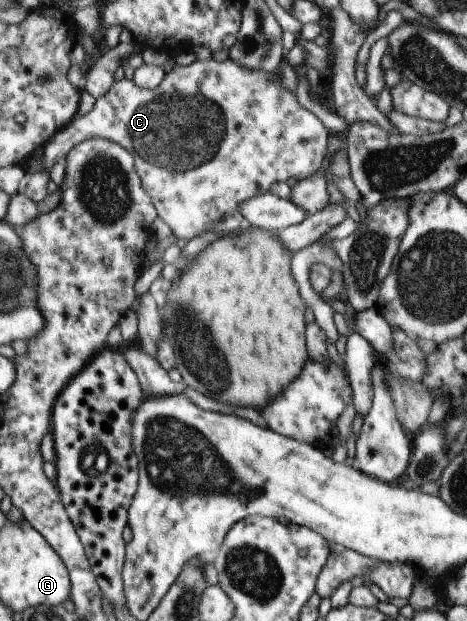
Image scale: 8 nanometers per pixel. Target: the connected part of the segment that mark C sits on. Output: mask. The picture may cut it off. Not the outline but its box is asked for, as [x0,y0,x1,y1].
[24,58,328,242]

